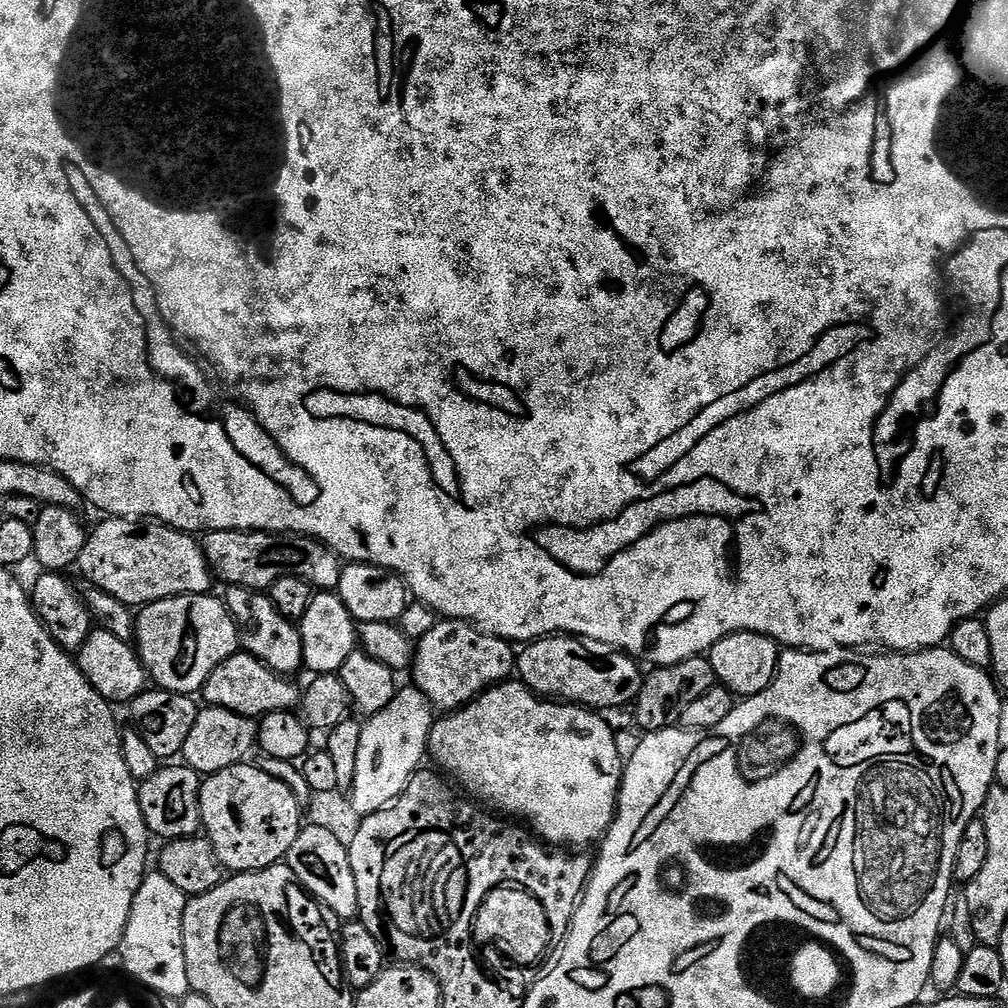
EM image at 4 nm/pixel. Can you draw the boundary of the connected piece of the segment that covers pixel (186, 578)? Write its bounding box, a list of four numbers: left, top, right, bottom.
[78,518,214,606]

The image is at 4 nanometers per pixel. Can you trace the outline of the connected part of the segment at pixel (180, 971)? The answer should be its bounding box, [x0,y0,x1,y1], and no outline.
[124,870,189,1002]

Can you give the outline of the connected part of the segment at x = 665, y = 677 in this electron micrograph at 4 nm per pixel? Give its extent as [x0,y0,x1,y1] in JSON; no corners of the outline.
[634,655,717,733]

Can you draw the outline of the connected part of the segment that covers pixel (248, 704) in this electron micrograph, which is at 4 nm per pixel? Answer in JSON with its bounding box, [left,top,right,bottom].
[202,650,301,718]

